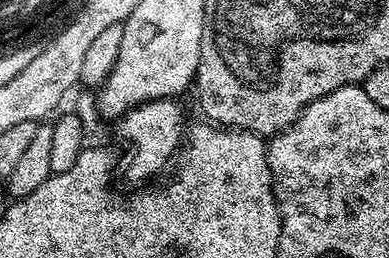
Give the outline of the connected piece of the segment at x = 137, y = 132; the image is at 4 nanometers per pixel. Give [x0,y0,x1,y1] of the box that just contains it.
[121,98,187,184]

